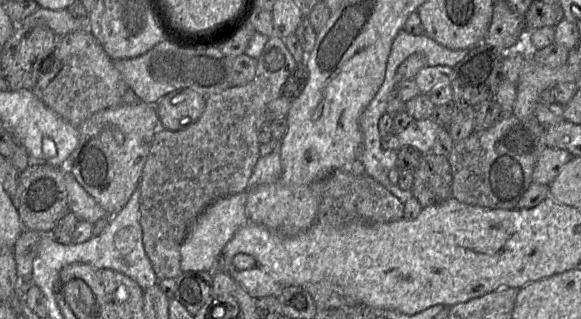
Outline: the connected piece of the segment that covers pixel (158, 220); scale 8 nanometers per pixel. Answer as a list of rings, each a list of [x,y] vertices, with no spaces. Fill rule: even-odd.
[[[270,36],[257,58],[256,73],[250,82],[207,96],[204,113],[190,127],[181,131],[159,128],[155,133],[139,182],[139,210],[144,249],[158,281],[176,279],[182,274],[181,245],[205,209],[219,199],[248,191],[248,181],[261,157],[258,131],[266,122],[268,104],[281,96],[282,86],[297,66],[283,39]]]

